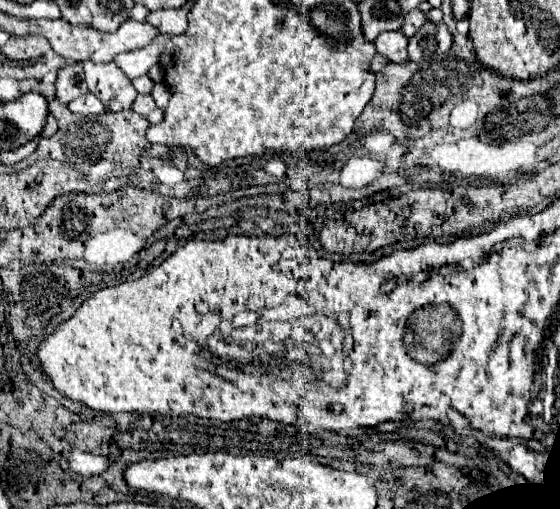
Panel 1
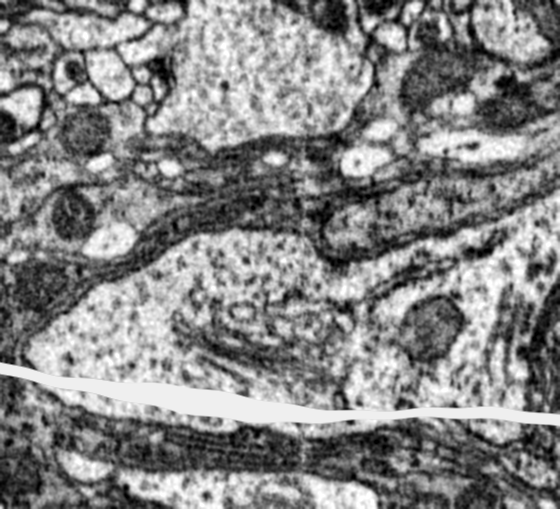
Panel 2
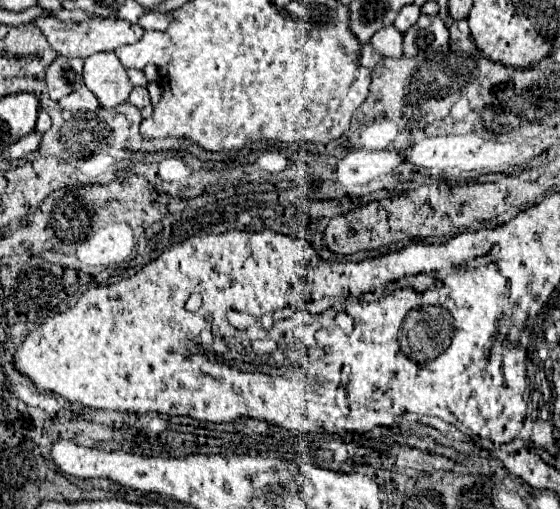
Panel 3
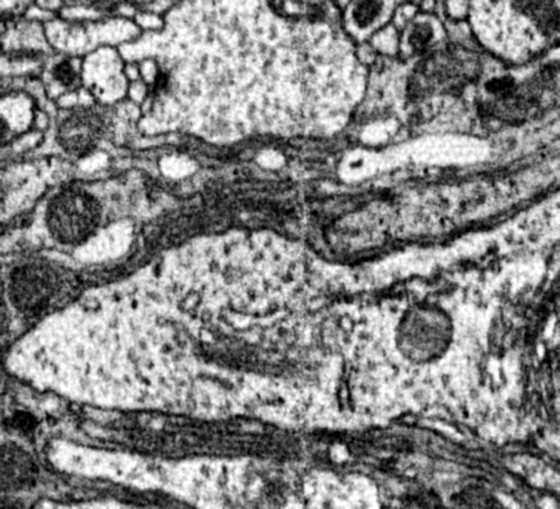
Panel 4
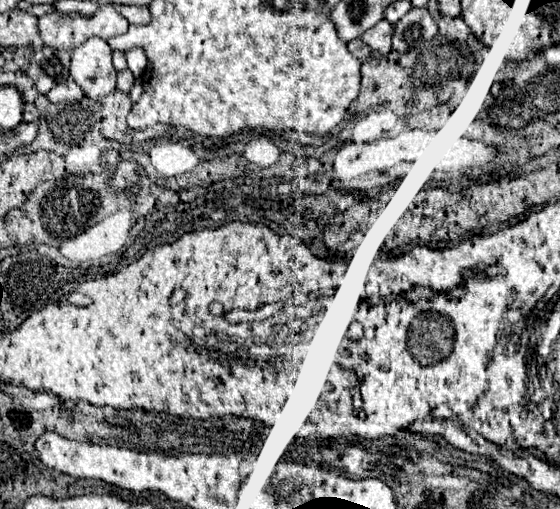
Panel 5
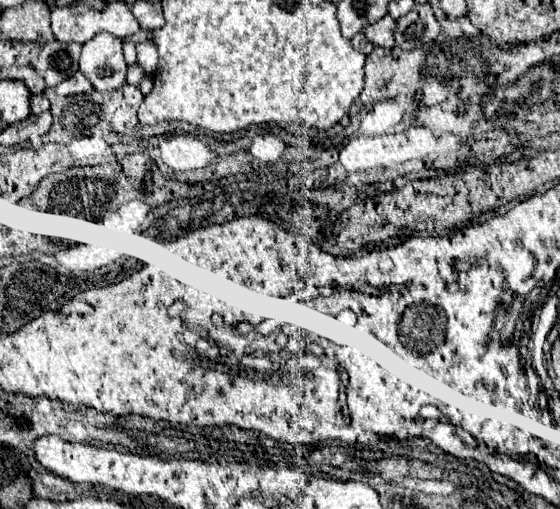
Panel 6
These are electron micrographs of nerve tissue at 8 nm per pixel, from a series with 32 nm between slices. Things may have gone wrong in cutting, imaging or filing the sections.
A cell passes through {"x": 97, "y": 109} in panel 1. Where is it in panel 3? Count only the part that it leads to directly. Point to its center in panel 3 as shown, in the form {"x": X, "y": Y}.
{"x": 81, "y": 100}

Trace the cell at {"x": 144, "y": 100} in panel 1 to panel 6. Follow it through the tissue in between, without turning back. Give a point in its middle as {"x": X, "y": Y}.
{"x": 135, "y": 75}

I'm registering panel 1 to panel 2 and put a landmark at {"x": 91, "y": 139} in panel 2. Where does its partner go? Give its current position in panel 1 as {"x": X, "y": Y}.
{"x": 90, "y": 145}

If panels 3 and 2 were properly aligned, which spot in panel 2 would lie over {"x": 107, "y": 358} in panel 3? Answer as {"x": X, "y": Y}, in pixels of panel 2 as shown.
{"x": 108, "y": 351}

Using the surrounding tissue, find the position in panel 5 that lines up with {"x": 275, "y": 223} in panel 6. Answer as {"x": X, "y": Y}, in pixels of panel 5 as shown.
{"x": 267, "y": 227}

